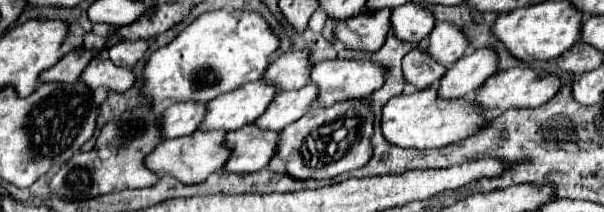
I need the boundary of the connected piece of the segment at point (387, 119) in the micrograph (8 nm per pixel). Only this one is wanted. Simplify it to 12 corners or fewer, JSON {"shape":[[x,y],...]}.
{"shape":[[437,87],[383,107],[383,137],[429,149],[469,137],[485,117],[473,101],[441,101]]}

